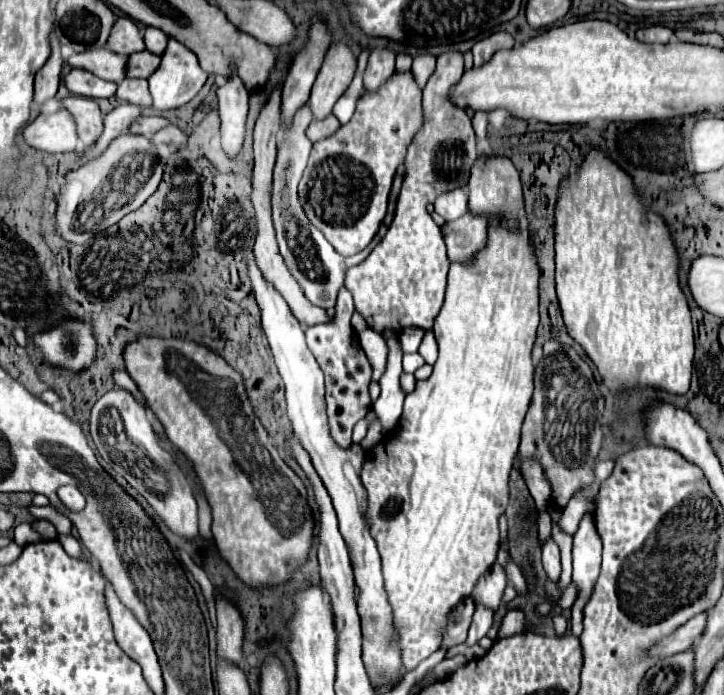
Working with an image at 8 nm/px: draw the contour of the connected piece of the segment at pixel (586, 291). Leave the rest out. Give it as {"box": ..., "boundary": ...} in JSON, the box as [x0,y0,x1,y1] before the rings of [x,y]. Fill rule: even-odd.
{"box":[555,150,695,394],"boundary":[[[589,150],[575,178],[565,176],[555,204],[555,262],[557,296],[569,336],[577,340],[597,366],[613,394],[625,386],[649,384],[685,394],[691,380],[695,336],[691,310],[679,286],[679,254],[661,214],[645,208],[633,178],[603,150]]]}

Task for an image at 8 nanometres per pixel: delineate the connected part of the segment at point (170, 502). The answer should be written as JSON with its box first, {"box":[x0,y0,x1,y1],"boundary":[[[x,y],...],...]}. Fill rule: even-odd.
{"box":[89,388,197,540],"boundary":[[[113,388],[93,404],[89,436],[107,466],[149,502],[171,532],[187,540],[197,538],[197,502],[193,498],[191,482],[177,466],[173,456],[157,444],[155,432],[147,420],[147,408],[135,400],[131,392]]]}

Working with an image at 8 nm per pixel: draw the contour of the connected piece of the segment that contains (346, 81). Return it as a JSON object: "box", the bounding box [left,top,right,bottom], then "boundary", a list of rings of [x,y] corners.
{"box":[309,42,357,120],"boundary":[[[345,42],[331,44],[309,96],[309,106],[313,110],[315,120],[321,120],[331,114],[335,102],[351,84],[355,70],[357,70],[357,58],[351,46]]]}

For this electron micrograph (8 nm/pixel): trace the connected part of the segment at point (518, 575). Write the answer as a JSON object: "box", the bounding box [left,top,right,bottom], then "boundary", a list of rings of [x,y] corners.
{"box":[506,555,528,594],"boundary":[[[510,555],[507,562],[506,572],[509,582],[519,592],[519,594],[528,594],[527,584],[525,582],[523,574]]]}

